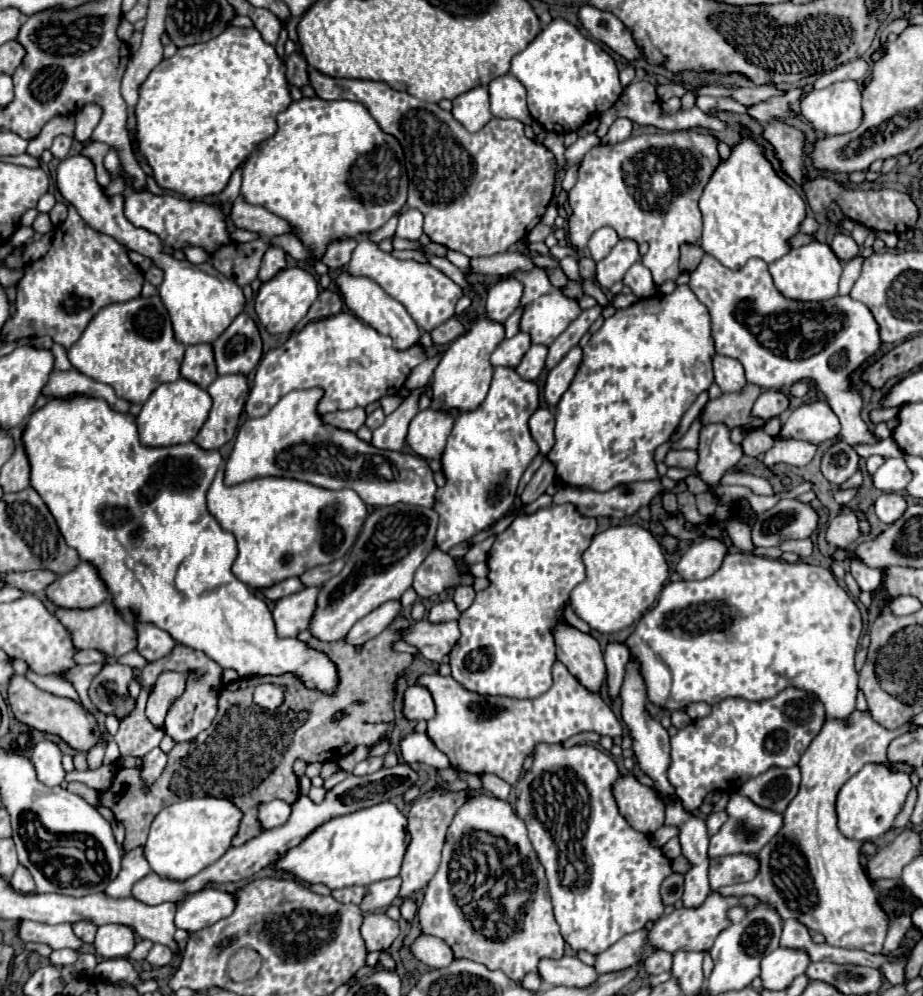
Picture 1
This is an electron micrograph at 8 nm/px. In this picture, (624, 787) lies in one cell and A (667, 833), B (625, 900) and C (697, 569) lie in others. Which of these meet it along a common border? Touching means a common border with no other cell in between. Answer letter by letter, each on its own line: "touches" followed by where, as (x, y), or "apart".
A: touches (656, 830)
B: touches (619, 811)
C: apart

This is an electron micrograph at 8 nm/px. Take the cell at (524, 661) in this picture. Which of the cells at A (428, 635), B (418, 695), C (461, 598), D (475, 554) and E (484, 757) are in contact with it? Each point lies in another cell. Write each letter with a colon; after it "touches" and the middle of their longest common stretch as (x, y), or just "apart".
A: touches (459, 637)
B: apart
C: touches (470, 604)
D: touches (490, 548)
E: touches (506, 696)

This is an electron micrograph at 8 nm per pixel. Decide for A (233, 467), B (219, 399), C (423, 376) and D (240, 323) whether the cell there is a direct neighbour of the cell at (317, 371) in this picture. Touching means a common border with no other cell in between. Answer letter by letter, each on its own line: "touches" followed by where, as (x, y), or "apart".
A: touches (290, 392)
B: touches (247, 395)
C: touches (413, 368)
D: touches (258, 364)

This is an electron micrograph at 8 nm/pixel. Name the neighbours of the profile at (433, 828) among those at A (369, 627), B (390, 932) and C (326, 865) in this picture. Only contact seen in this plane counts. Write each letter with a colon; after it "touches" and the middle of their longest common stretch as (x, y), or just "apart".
A: apart
B: apart
C: touches (407, 845)

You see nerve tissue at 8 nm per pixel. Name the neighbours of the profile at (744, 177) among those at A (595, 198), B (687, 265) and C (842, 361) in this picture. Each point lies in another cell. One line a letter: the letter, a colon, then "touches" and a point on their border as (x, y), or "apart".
A: touches (700, 198)
B: touches (701, 248)
C: touches (732, 268)

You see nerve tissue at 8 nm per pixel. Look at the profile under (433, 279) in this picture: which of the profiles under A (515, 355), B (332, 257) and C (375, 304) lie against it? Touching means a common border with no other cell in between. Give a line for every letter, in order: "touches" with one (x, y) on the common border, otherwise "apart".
A: apart
B: touches (351, 254)
C: touches (387, 294)

